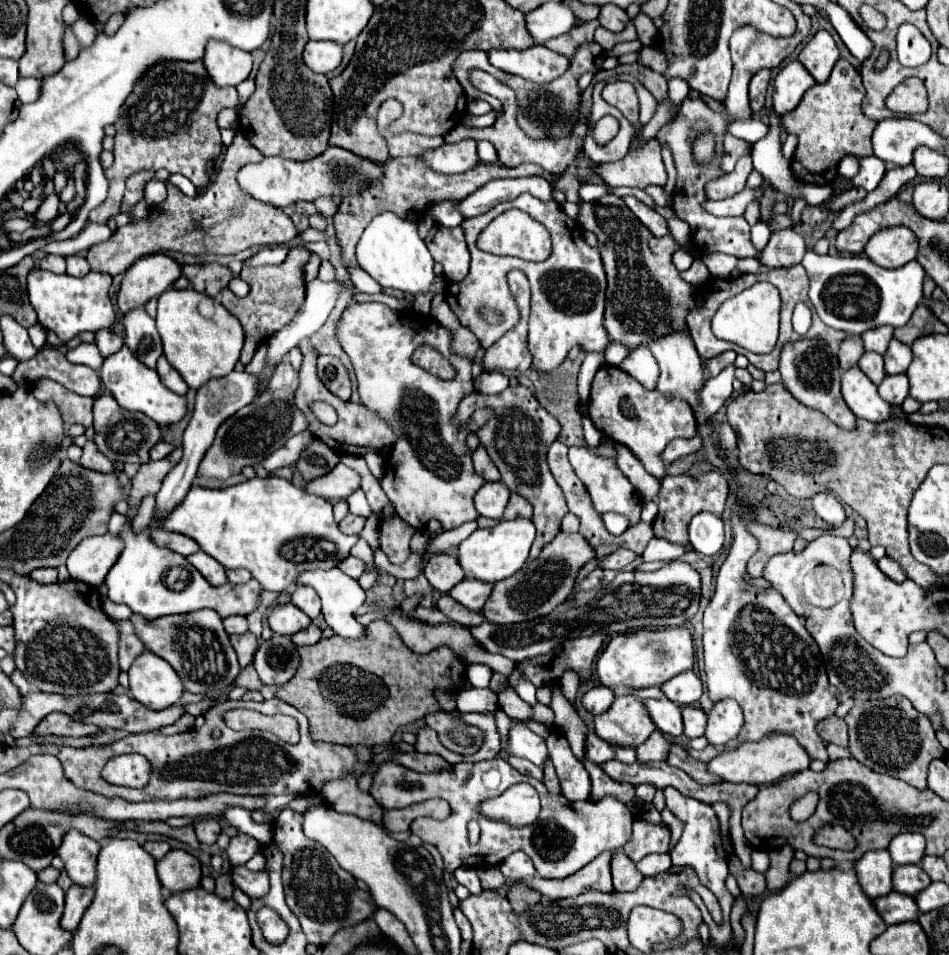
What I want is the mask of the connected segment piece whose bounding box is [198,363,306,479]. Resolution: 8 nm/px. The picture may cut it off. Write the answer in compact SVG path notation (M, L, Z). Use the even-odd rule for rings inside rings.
M282 363L268 383L268 389L260 393L254 403L242 407L236 415L228 417L216 431L212 447L206 451L198 475L210 479L228 479L242 471L246 465L262 463L270 453L284 447L286 441L306 429L306 419L294 405L294 391L298 387L298 371L290 363Z

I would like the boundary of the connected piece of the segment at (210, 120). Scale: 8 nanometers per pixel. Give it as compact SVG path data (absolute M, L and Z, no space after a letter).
M162 61L152 65L152 69L146 69L144 77L140 77L124 101L120 109L120 117L114 123L116 135L114 135L114 165L106 171L106 177L110 181L108 197L106 201L96 207L90 213L90 221L106 223L112 215L120 213L120 203L124 197L124 183L130 175L136 175L140 171L158 171L166 169L170 173L182 173L188 177L198 189L204 189L210 183L208 163L216 161L222 155L222 139L220 139L220 127L216 125L216 115L226 107L238 105L238 93L234 87L216 87L212 79L208 77L202 61Z

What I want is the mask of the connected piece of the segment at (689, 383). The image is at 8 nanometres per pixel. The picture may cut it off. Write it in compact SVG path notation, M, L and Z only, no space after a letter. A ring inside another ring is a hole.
M672 333L660 341L648 343L648 347L660 365L660 377L656 383L656 391L670 395L670 397L678 397L696 411L700 407L700 389L704 387L706 375L704 375L700 355L696 353L696 347L694 347L690 335L688 333Z

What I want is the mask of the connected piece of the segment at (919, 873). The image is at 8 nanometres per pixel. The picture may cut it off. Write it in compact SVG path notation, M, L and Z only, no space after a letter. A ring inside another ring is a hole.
M900 865L894 867L892 873L892 885L896 891L904 893L904 895L916 895L922 889L926 889L932 883L932 879L924 873L924 869L920 865Z

